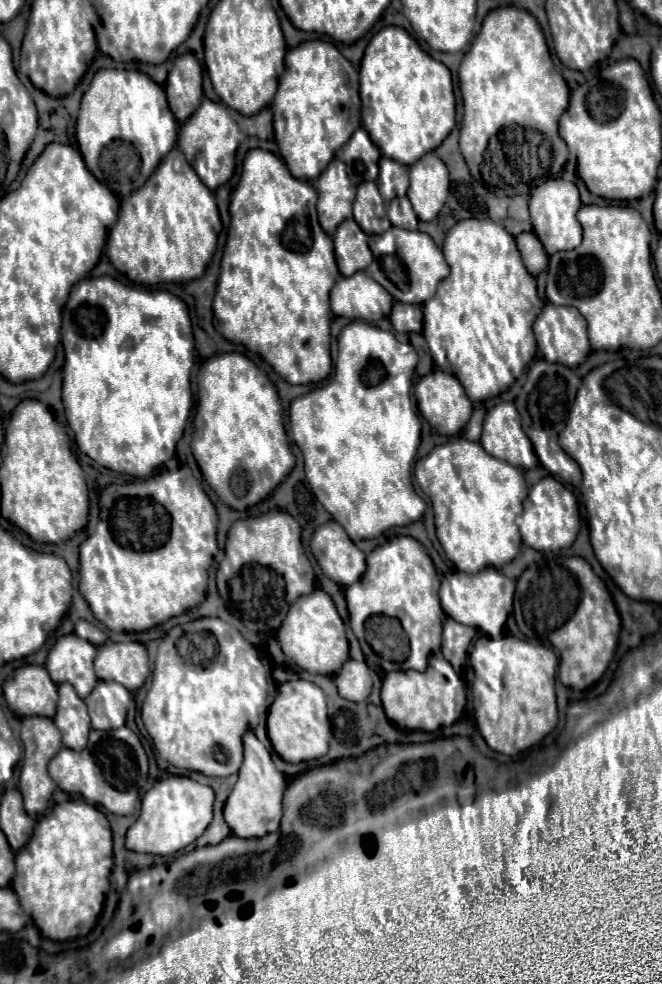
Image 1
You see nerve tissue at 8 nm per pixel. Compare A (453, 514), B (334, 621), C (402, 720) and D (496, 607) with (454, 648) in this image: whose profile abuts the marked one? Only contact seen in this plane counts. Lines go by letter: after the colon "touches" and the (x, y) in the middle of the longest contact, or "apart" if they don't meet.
A: apart
B: apart
C: touches (450, 663)
D: touches (464, 623)

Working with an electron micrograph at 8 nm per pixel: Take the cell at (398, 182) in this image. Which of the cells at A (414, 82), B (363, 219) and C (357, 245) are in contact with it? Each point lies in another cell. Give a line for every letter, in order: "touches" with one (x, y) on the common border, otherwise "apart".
A: touches (395, 160)
B: touches (379, 192)
C: apart

